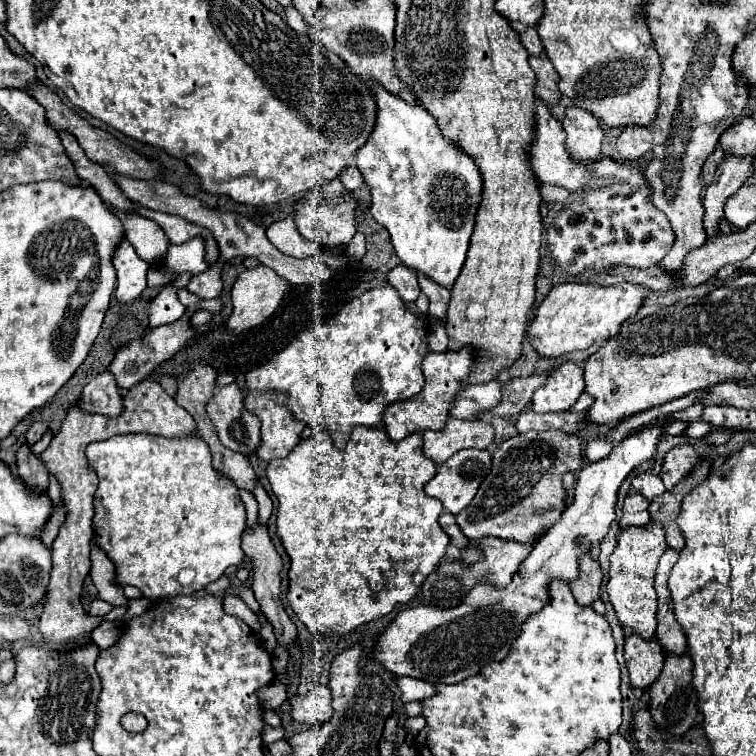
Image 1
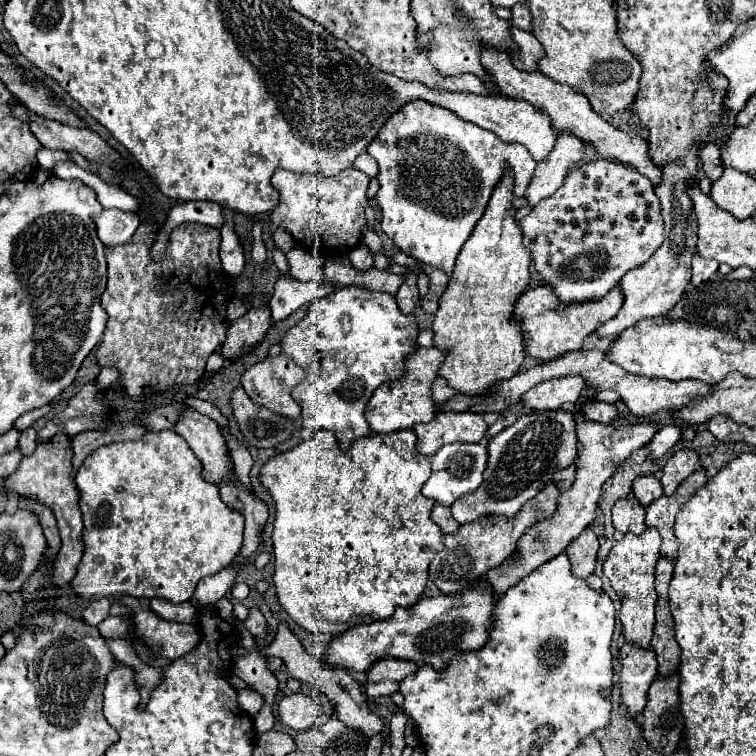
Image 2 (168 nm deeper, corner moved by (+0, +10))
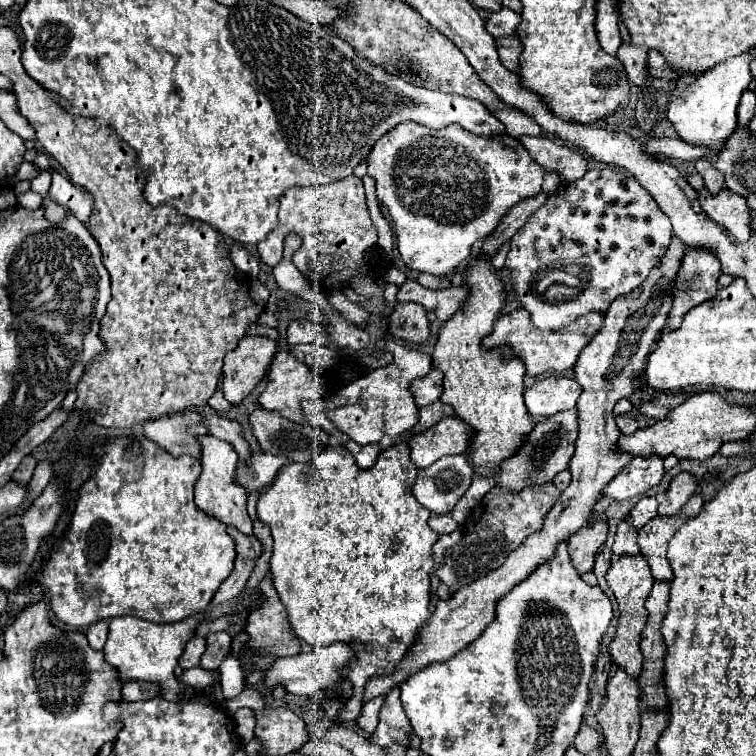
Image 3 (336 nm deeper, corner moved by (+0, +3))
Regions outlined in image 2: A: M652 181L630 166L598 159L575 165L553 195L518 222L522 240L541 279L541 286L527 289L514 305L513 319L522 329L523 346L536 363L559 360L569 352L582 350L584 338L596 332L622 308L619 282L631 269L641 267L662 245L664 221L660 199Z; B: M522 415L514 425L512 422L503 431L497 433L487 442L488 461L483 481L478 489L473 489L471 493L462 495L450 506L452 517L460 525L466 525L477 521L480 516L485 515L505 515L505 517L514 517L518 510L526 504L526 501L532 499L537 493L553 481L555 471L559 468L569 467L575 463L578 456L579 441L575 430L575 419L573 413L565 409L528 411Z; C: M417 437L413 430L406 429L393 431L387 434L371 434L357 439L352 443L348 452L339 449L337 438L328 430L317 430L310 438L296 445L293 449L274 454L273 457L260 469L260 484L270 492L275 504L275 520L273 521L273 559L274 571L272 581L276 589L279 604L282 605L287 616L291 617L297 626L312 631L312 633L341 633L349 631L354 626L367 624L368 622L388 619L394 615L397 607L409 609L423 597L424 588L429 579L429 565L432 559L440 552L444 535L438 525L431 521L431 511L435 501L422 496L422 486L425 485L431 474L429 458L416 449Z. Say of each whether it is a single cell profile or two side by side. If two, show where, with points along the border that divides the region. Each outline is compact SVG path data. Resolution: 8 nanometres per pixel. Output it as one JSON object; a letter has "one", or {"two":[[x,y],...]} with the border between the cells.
{"A":{"two":[[542,284],[546,284],[554,298],[562,304],[596,300],[614,286],[618,286]]},"B":"one","C":"one"}

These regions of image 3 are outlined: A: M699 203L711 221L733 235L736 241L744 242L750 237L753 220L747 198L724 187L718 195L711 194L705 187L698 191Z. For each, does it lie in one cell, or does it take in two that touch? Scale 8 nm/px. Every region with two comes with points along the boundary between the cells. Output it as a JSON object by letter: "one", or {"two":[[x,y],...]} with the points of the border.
{"A":"one"}

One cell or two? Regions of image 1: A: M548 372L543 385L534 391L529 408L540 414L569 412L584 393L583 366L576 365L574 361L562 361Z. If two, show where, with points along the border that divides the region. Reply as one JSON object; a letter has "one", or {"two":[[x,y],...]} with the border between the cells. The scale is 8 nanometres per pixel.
{"A":"one"}

